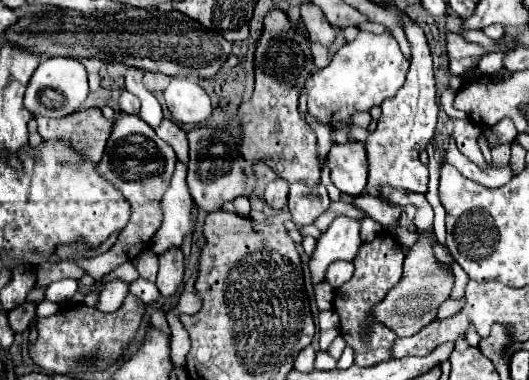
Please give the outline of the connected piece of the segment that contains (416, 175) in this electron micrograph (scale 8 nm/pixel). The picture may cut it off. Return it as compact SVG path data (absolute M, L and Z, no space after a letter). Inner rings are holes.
M411 20L405 22L405 32L411 42L411 54L413 54L411 68L397 96L381 104L383 114L377 122L375 132L365 142L367 158L369 158L369 182L365 188L367 194L377 194L379 186L393 186L393 188L423 192L423 194L427 192L429 170L419 160L419 154L425 150L427 142L431 142L433 138L439 104L437 104L437 94L435 94L433 62L431 62L431 52L429 52L425 34Z

